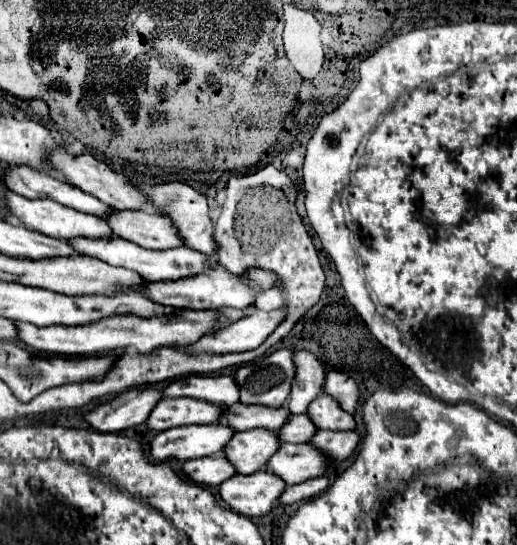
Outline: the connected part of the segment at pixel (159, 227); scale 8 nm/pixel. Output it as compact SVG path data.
M116 211L106 221L110 223L114 235L138 243L146 249L168 249L168 245L184 245L178 227L166 215L150 211Z

